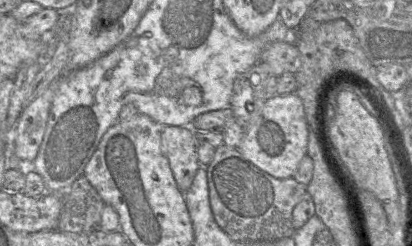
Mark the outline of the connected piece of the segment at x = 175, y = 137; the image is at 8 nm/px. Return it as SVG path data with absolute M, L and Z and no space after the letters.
M162 126L161 143L178 188L186 192L200 168L195 130L191 126Z

